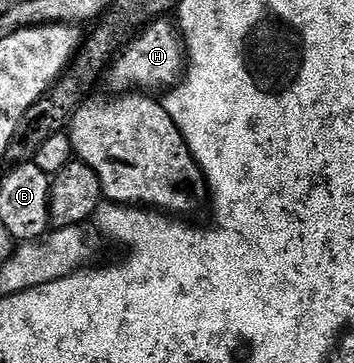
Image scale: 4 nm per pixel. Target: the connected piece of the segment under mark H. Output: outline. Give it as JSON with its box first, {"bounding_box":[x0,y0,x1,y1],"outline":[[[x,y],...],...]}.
{"bounding_box":[108,20,187,92],"outline":[[[170,20],[151,22],[115,57],[108,70],[110,86],[118,90],[114,92],[166,92],[182,81],[187,65],[186,48],[177,25]]]}

